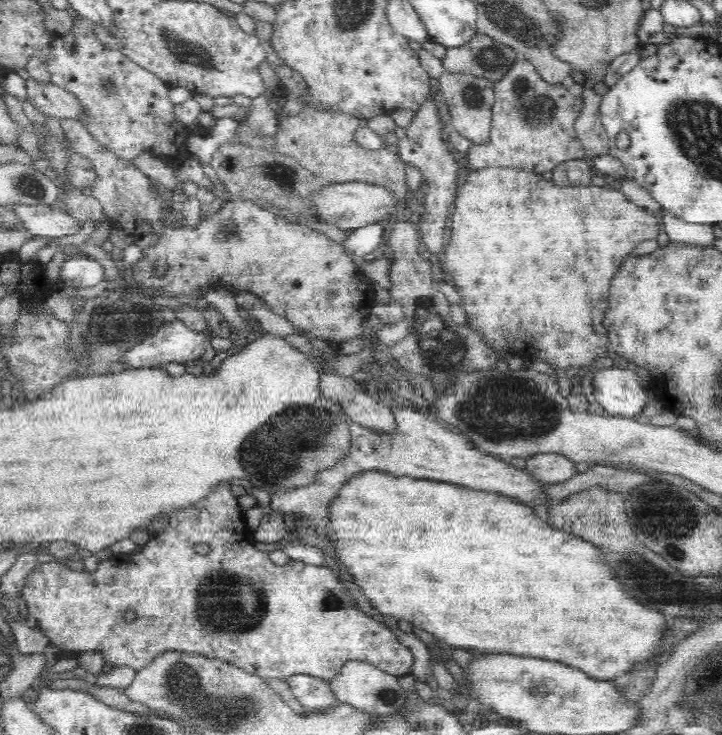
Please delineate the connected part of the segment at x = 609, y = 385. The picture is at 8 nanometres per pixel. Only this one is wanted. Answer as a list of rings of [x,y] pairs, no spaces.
[[[616,364],[598,370],[593,378],[594,398],[607,416],[639,417],[648,402],[644,386],[636,373]]]

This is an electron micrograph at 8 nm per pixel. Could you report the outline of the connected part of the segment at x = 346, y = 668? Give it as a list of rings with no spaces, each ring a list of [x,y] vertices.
[[[351,660],[344,663],[340,674],[328,681],[338,702],[359,708],[370,715],[386,716],[402,709],[407,693],[398,682],[397,676],[382,672],[364,661]]]

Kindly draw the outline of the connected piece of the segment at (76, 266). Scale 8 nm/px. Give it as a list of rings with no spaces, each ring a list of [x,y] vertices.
[[[84,257],[68,258],[62,264],[62,272],[60,272],[59,278],[62,278],[62,282],[68,284],[70,288],[79,289],[96,286],[109,277],[114,276],[107,274],[99,262]]]

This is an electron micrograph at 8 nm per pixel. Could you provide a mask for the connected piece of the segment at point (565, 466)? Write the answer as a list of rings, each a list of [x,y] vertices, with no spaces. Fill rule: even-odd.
[[[544,453],[534,455],[525,461],[528,475],[546,485],[563,483],[578,474],[575,462],[563,454]]]

